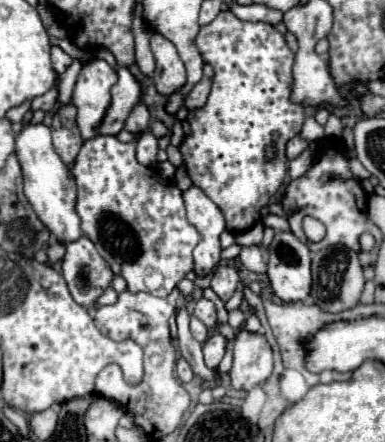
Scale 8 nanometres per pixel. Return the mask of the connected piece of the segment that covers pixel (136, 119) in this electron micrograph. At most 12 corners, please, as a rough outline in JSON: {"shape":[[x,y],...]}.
{"shape":[[144,103],[134,107],[126,119],[126,129],[132,135],[148,131],[150,113]]}

